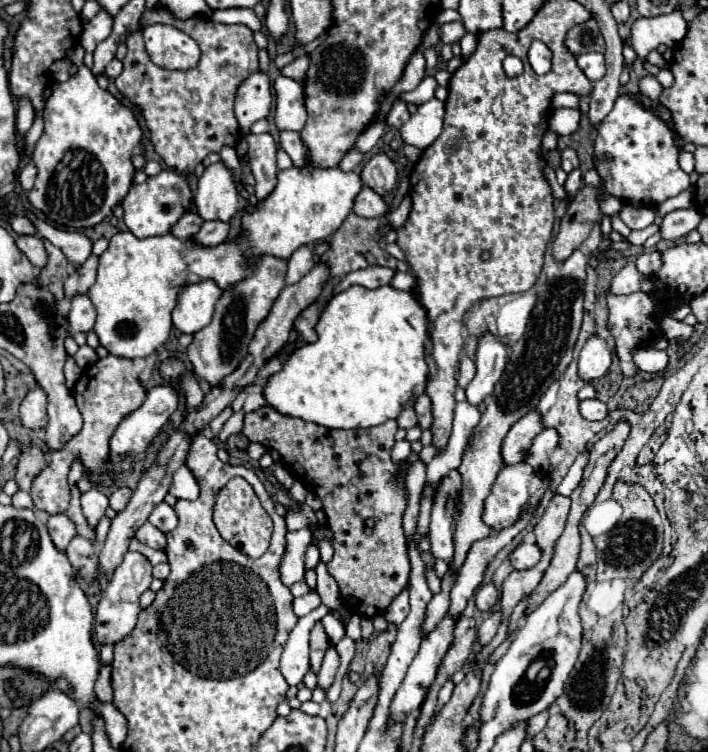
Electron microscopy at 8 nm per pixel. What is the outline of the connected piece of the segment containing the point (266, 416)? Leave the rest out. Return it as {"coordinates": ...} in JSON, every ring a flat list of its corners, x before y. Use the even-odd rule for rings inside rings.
{"coordinates":[[272,406,246,414,242,428,250,442,262,442,268,450,276,450,286,464,300,464,300,476,320,496,328,528,334,534,334,556,326,564,328,574,338,582,340,598,348,610,368,618,384,614,390,602,406,588,410,574,408,538,402,528,408,490,400,476,402,464,390,458,396,430,396,420,372,428,328,429,282,416]]}

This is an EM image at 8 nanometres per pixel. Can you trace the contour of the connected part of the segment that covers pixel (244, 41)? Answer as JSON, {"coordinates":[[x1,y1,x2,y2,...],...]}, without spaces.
{"coordinates":[[164,8,146,10,144,16,142,16,142,26,150,26,156,23,174,26,174,28,186,32,188,36,192,36,196,40,200,50,202,50,202,58,200,58,198,66,194,70,186,70,186,72,162,70,160,66,156,66,150,60,150,56,144,48,142,30,136,30,126,38,128,54,122,60,124,62,124,72,116,78,116,88,130,102,134,102,142,110,142,116,144,116,144,120,148,124,148,130,150,130,152,144,154,144,156,152,164,158,164,162,170,168,188,174,188,172,194,172,194,166,202,158,206,158,210,152,220,152,220,148,224,144,234,146,234,132,236,132,236,140,240,138,238,122,236,122,236,116,234,116,234,94,236,94,236,86,244,78,248,78,248,74,252,74,258,68,258,46,254,44,252,30,248,30,246,26,226,26,226,24,212,22,210,18,178,20]]}

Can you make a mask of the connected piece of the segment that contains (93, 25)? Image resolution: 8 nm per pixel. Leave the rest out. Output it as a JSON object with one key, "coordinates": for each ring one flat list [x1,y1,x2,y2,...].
{"coordinates":[[100,10,90,22,84,24,82,36,80,36,80,46,86,52,94,52,94,48,106,40,112,32,112,16,106,10]]}

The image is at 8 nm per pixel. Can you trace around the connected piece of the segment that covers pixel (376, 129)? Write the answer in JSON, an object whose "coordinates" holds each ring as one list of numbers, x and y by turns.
{"coordinates":[[378,120,378,122,372,122,360,136,358,136,358,140,356,140,356,150,360,150,360,152,368,152,376,142,378,142,378,138,384,134,384,126,386,126,386,122,384,120]]}

